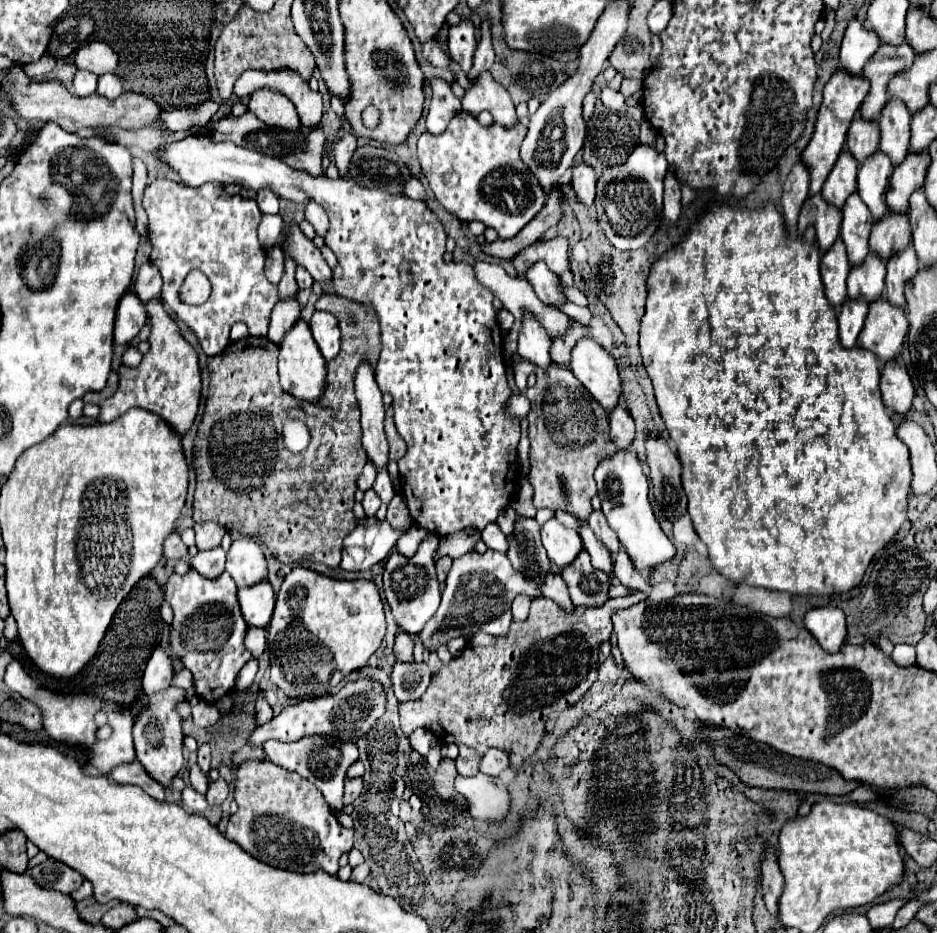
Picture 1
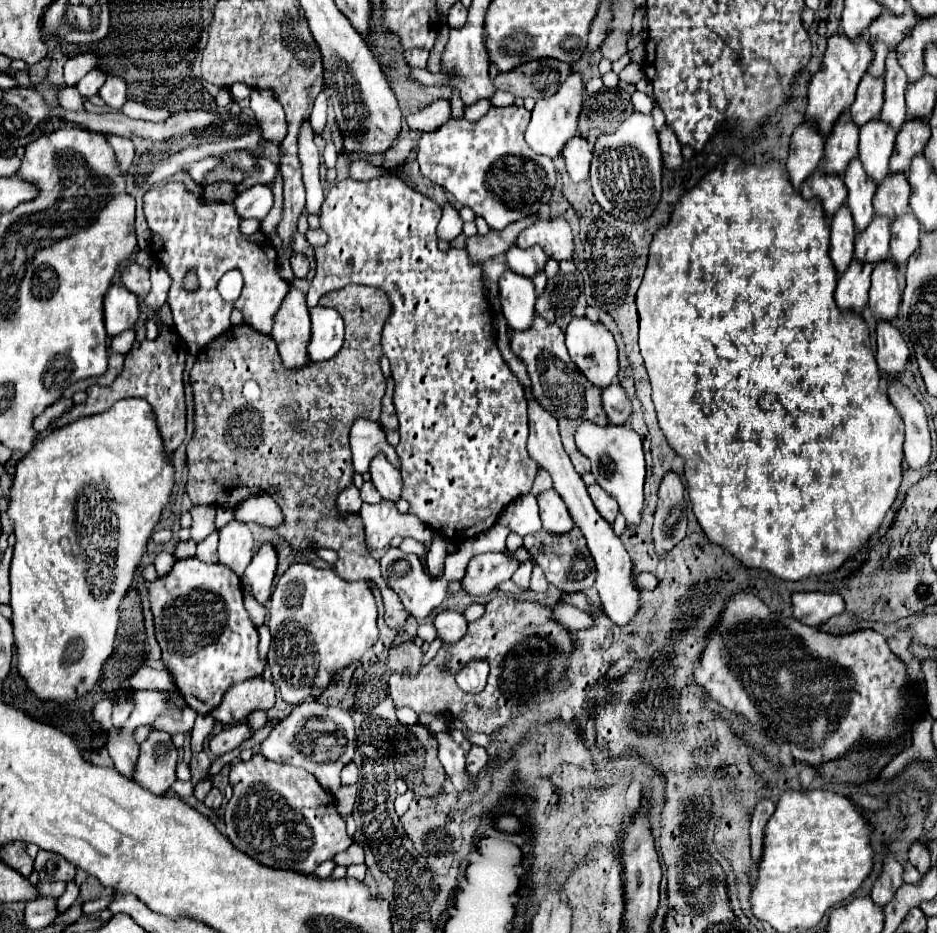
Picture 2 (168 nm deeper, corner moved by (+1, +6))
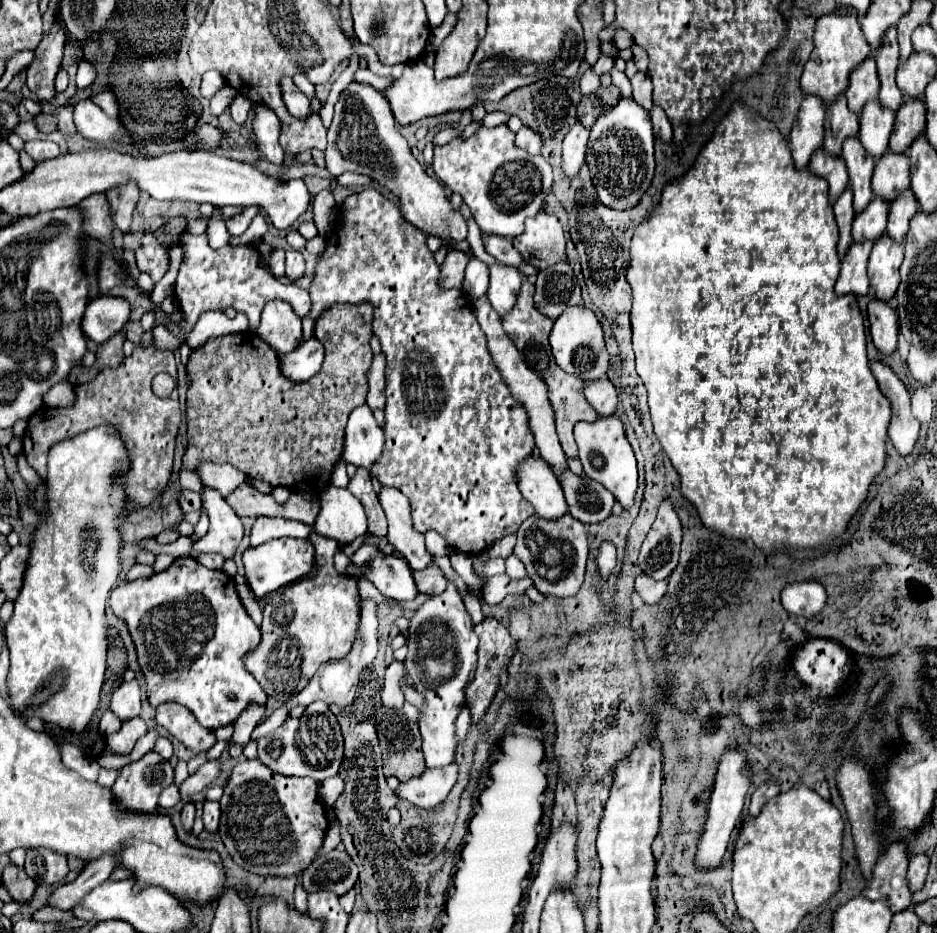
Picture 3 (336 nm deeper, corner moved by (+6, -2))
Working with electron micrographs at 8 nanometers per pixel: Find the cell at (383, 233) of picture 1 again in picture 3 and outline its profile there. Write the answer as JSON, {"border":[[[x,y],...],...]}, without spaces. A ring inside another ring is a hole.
{"border":[[[366,189],[358,195],[350,195],[342,205],[342,223],[328,237],[326,251],[318,259],[316,273],[314,273],[314,279],[312,279],[312,287],[310,287],[312,313],[304,319],[304,329],[302,329],[300,343],[308,341],[308,337],[314,337],[316,319],[320,317],[320,313],[324,309],[332,307],[334,303],[352,303],[352,305],[370,303],[374,307],[374,335],[380,339],[382,351],[388,359],[388,367],[386,367],[386,407],[384,407],[384,425],[382,425],[384,455],[380,455],[380,459],[376,461],[376,479],[384,487],[396,487],[398,491],[402,491],[410,499],[412,521],[414,521],[416,531],[426,533],[426,531],[434,529],[448,541],[448,545],[452,549],[468,553],[468,555],[476,555],[476,553],[488,551],[490,545],[496,543],[498,539],[516,533],[520,523],[524,519],[528,519],[530,515],[534,515],[532,505],[522,497],[522,493],[516,485],[516,479],[514,479],[516,463],[520,463],[524,457],[532,455],[532,451],[534,451],[534,435],[528,427],[528,413],[524,411],[522,403],[512,395],[512,391],[508,391],[508,385],[504,383],[504,379],[500,379],[500,369],[496,367],[496,363],[492,363],[492,355],[488,355],[488,341],[484,339],[484,331],[480,329],[480,325],[476,321],[476,315],[470,313],[468,301],[464,299],[460,289],[448,289],[448,291],[440,289],[438,287],[438,275],[440,275],[440,267],[436,265],[432,253],[426,247],[426,233],[416,229],[414,225],[410,225],[392,201],[388,201],[382,193],[378,193],[374,189]]]}

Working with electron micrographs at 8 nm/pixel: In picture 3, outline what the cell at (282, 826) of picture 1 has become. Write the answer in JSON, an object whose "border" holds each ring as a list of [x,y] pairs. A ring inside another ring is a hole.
{"border":[[[260,759],[238,763],[220,799],[220,837],[230,857],[256,875],[288,877],[304,871],[316,857],[326,829],[326,807],[318,797],[318,783],[308,777],[284,777],[264,767]]]}

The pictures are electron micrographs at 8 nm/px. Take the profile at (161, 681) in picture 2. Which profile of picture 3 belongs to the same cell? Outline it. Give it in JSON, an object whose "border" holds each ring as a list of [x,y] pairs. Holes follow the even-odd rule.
{"border":[[[138,681],[122,683],[114,693],[110,701],[110,711],[120,717],[122,721],[134,719],[140,715],[140,703],[142,703],[142,693]]]}

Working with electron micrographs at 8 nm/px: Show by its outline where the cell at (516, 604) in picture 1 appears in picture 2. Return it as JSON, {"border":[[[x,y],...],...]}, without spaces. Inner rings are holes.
{"border":[[[525,561],[525,563],[521,563],[521,567],[515,571],[515,575],[511,577],[511,581],[519,587],[519,589],[523,589],[523,591],[527,591],[529,589],[529,577],[531,577],[531,567],[533,567],[533,563],[529,563],[529,561]]]}

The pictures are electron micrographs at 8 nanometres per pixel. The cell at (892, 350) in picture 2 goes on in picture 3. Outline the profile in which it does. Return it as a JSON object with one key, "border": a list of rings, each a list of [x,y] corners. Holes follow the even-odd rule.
{"border":[[[872,299],[868,303],[868,321],[870,321],[870,333],[874,339],[874,345],[878,347],[880,355],[886,357],[894,353],[896,341],[898,341],[896,311],[886,301]]]}

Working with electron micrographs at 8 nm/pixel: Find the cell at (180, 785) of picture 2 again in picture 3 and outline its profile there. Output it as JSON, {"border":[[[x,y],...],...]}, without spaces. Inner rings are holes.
{"border":[[[168,785],[168,787],[166,787],[162,793],[160,793],[158,807],[160,807],[160,809],[170,809],[170,807],[174,807],[178,801],[180,801],[178,787],[176,787],[176,785]]]}

